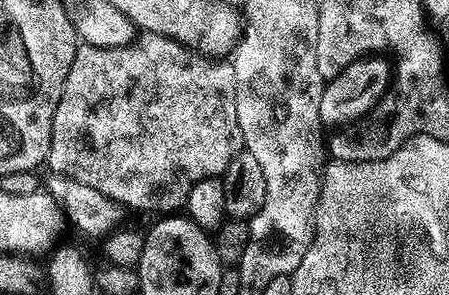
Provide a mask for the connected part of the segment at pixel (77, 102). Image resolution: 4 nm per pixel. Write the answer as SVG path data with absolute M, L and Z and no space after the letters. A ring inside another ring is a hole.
M142 33L133 42L116 49L100 49L87 43L78 46L76 57L72 57L72 69L68 69L68 77L60 93L60 105L56 105L52 121L48 167L51 167L49 170L55 175L66 175L70 179L82 182L83 185L97 189L99 193L104 193L104 197L116 201L123 208L174 213L185 204L188 193L192 193L192 185L196 185L196 181L221 177L228 169L232 157L239 155L243 149L240 117L236 117L236 73L233 66L229 62L200 55L175 39Z

